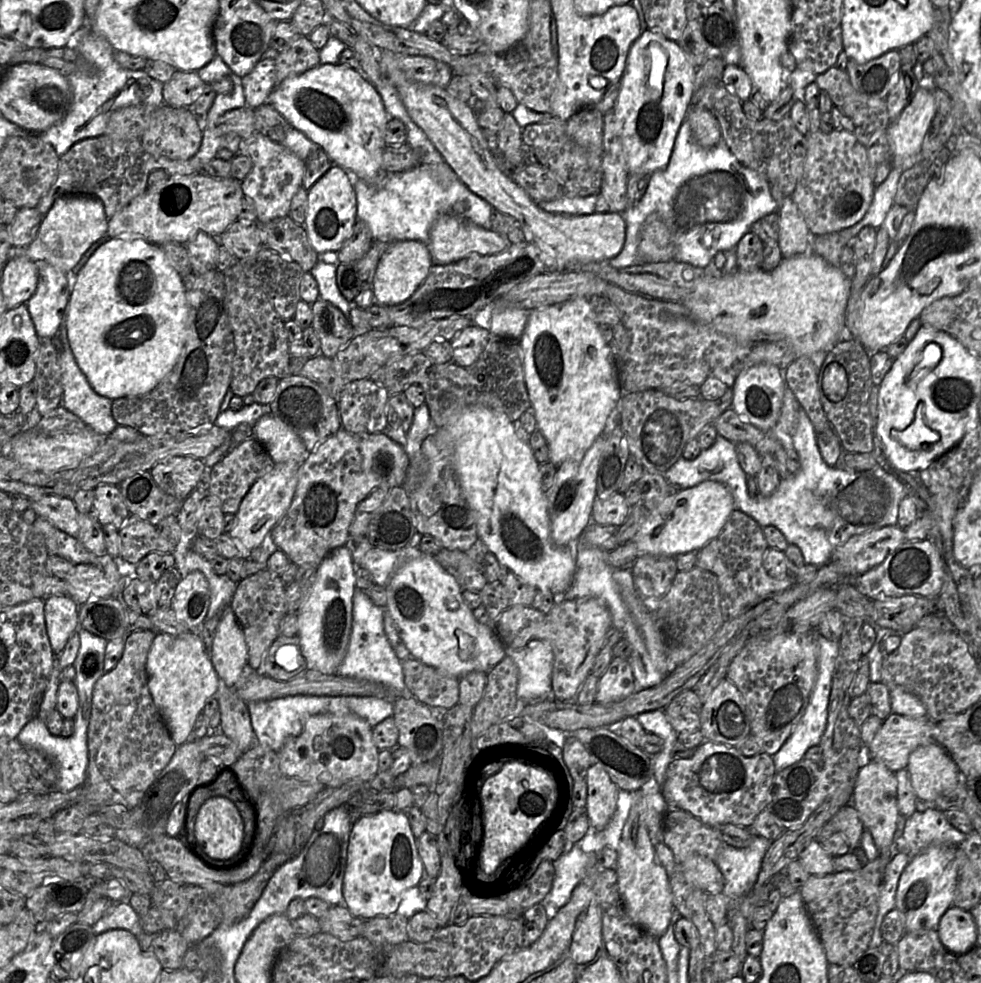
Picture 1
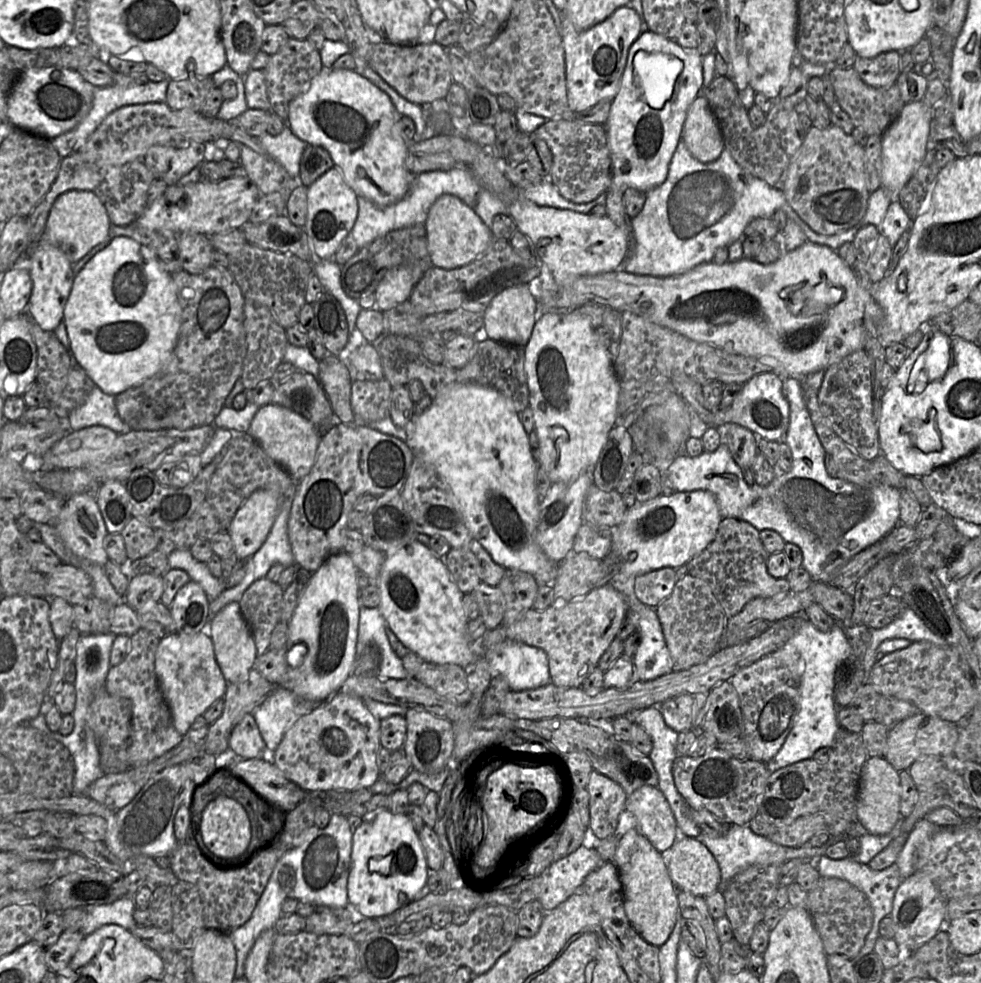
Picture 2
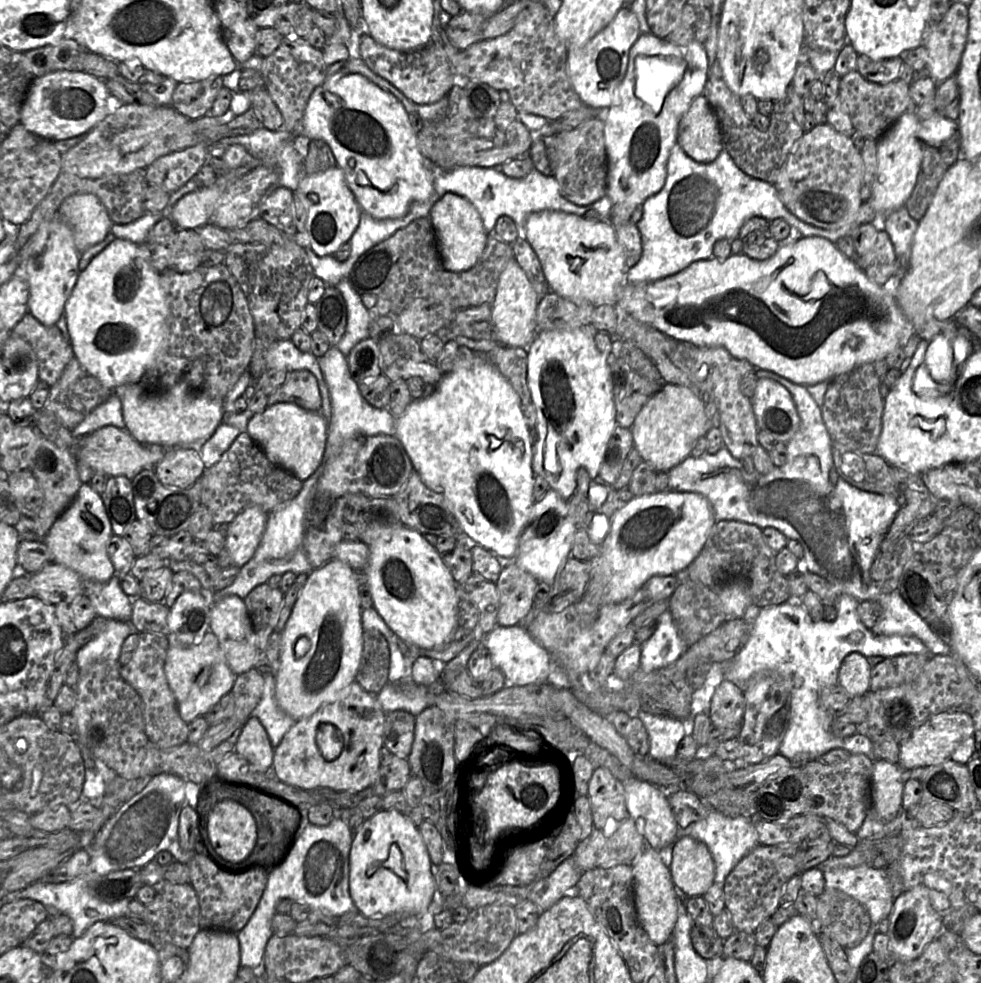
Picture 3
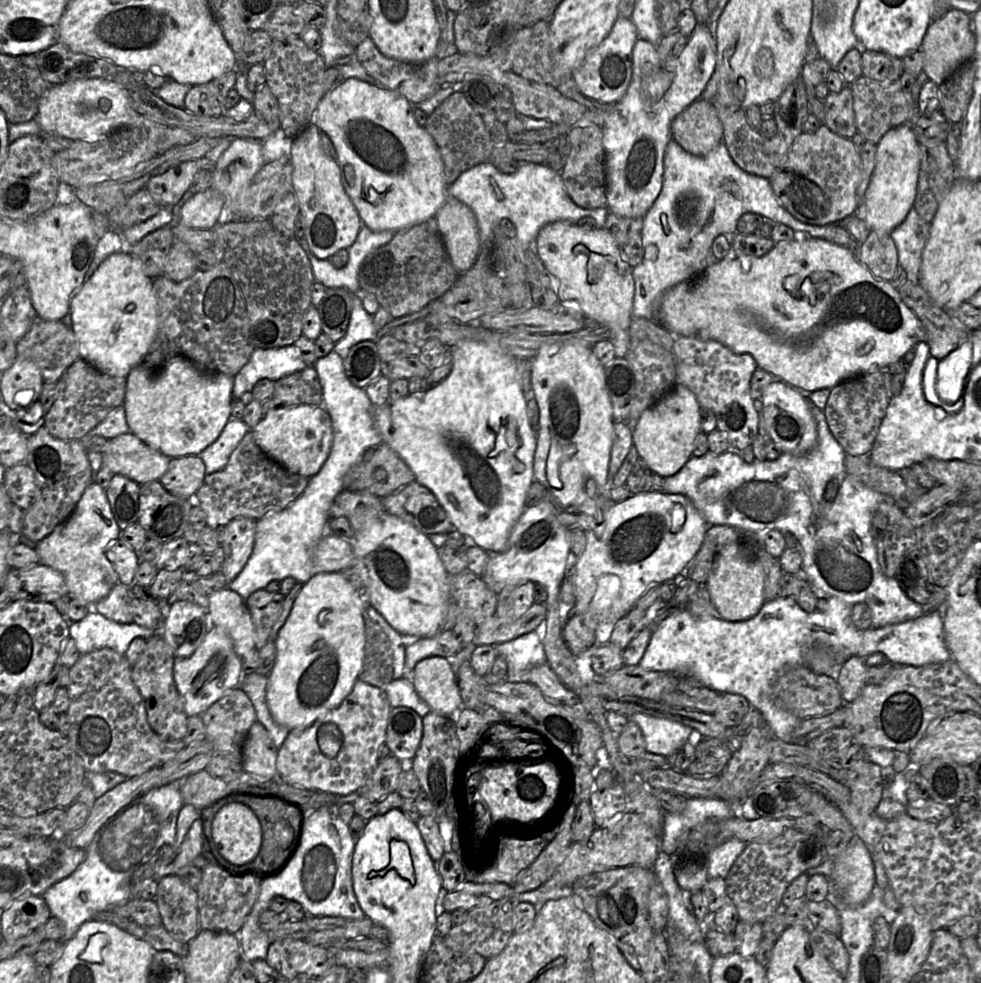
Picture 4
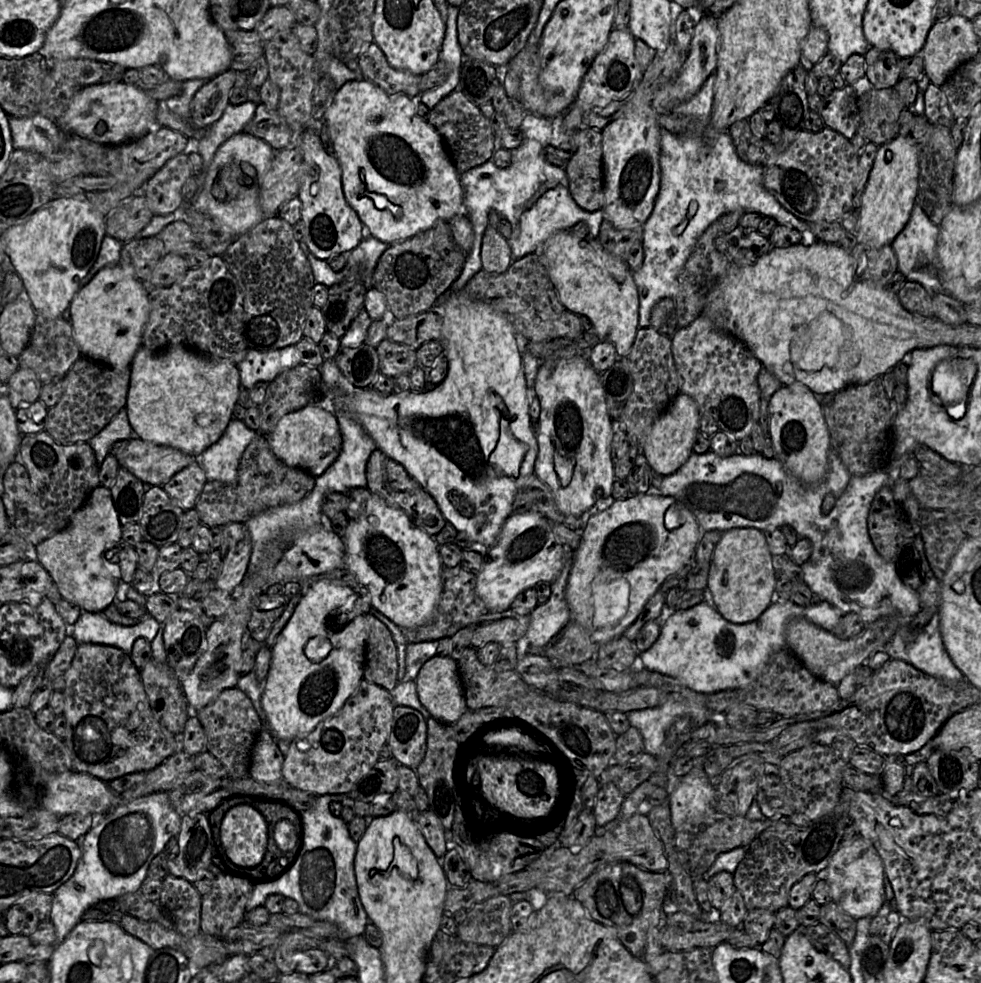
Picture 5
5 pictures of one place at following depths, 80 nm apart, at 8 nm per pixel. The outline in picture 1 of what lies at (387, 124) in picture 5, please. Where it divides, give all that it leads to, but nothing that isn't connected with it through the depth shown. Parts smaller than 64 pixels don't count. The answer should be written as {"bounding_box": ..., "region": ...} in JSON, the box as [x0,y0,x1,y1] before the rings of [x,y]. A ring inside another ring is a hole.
{"bounding_box":[266,64,390,183],"region":[[[319,64],[279,83],[269,95],[266,104],[281,113],[291,127],[319,145],[334,164],[344,168],[351,176],[370,183],[376,183],[383,178],[383,153],[388,146],[384,136],[390,116],[376,87],[362,74],[347,65]]]}

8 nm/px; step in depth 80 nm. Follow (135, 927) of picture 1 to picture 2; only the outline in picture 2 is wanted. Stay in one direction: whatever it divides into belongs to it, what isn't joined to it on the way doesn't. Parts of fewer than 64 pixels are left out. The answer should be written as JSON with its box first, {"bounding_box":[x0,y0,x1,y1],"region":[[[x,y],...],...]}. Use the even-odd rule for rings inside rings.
{"bounding_box":[80,898,137,935],"region":[[[120,898],[111,904],[90,905],[83,908],[86,911],[86,919],[80,931],[84,935],[89,935],[107,924],[119,925],[128,930],[137,926],[133,917],[136,908],[133,898]]]}

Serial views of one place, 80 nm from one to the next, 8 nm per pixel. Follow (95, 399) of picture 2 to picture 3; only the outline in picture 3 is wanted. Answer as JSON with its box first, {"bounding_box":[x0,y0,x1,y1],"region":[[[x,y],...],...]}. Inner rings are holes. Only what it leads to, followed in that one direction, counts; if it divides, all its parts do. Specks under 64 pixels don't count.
{"bounding_box":[71,393,125,444],"region":[[[112,393],[104,403],[93,409],[71,430],[71,433],[77,438],[77,444],[79,444],[79,438],[105,426],[125,430],[121,399],[117,393]]]}

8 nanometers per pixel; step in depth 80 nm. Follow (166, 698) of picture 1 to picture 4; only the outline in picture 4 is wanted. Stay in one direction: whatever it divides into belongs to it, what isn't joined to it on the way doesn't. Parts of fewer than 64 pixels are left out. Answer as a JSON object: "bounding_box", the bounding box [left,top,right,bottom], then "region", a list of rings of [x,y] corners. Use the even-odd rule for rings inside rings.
{"bounding_box":[173,625,243,715],"region":[[[211,625],[203,642],[190,657],[175,657],[173,676],[184,701],[186,715],[201,715],[227,691],[240,687],[243,677],[242,659],[235,652],[233,643],[225,631]]]}

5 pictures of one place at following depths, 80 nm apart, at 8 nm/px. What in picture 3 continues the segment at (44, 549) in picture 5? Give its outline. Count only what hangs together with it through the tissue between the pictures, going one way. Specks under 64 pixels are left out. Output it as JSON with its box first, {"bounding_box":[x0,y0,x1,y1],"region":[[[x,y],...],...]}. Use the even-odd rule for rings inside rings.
{"bounding_box":[43,483,115,582],"region":[[[82,483],[76,497],[55,521],[43,542],[51,552],[54,563],[74,570],[83,579],[107,582],[115,575],[107,554],[107,542],[112,536],[111,523],[101,495],[89,484]]]}

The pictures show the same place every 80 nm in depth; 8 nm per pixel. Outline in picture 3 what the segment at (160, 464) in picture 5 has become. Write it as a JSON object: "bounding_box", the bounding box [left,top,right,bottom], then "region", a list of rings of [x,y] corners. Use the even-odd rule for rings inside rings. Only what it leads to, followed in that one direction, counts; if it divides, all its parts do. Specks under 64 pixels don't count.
{"bounding_box":[75,426,163,480],"region":[[[105,426],[79,438],[75,456],[77,461],[86,463],[95,473],[108,477],[125,476],[132,480],[141,471],[154,469],[154,466],[163,457],[163,453],[152,454],[146,446],[135,440],[127,430]]]}

